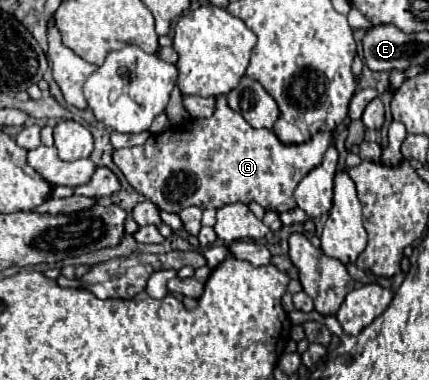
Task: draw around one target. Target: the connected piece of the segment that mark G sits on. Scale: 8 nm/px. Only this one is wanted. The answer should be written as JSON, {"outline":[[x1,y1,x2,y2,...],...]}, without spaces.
{"outline":[[218,96,212,118,152,134,142,146,114,150,112,160,134,190,166,212,180,212,186,206,222,208,230,202,258,202,266,210,286,212,296,208,294,190,322,162,330,138,330,132,316,134,300,146,284,146,272,130,252,128,228,106,226,96]]}

